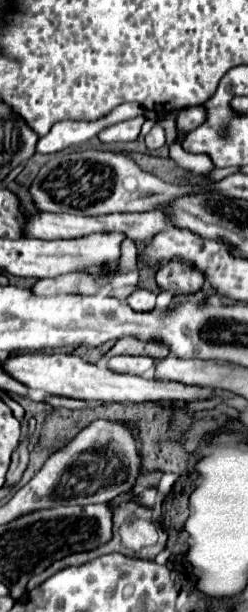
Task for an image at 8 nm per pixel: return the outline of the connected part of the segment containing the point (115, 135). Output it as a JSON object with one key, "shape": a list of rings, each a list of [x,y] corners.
{"shape":[[[137,116],[137,118],[131,118],[131,120],[125,120],[125,122],[119,122],[119,124],[113,124],[105,130],[99,132],[99,140],[101,142],[127,142],[127,140],[135,140],[141,132],[141,126],[147,118],[145,116]]]}

